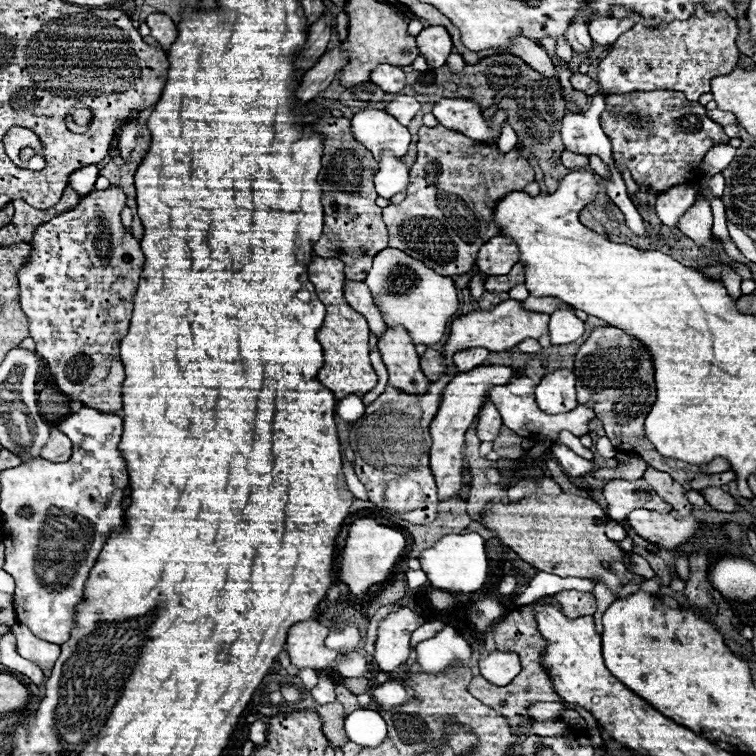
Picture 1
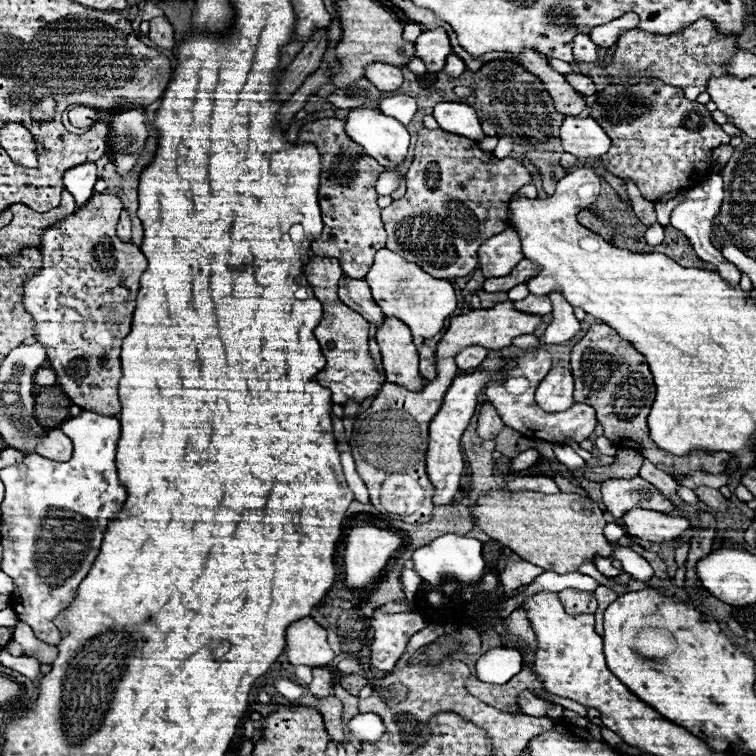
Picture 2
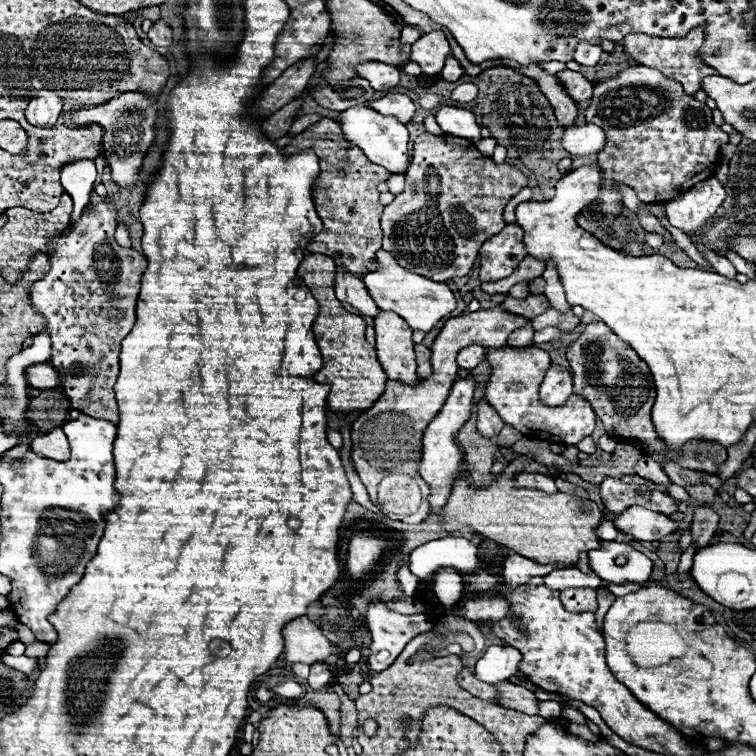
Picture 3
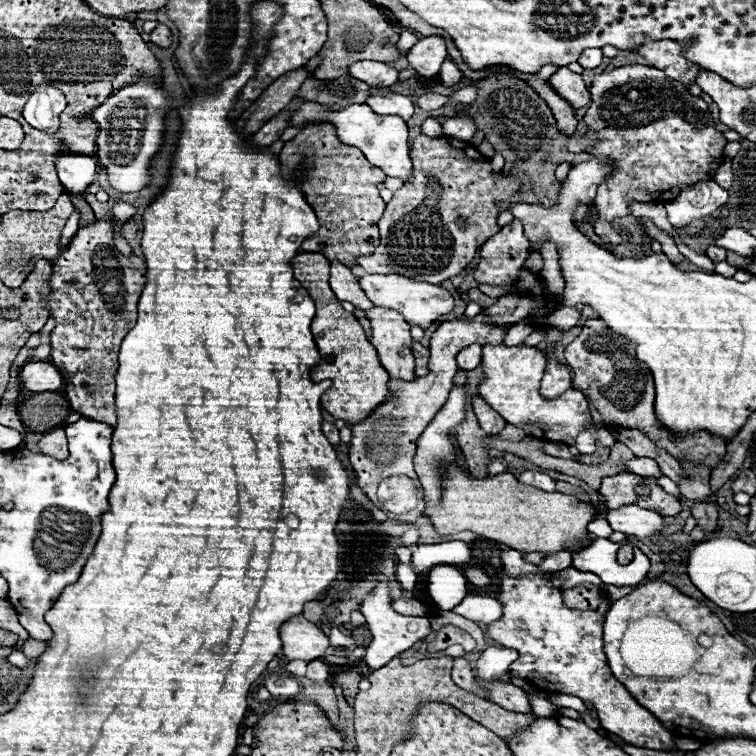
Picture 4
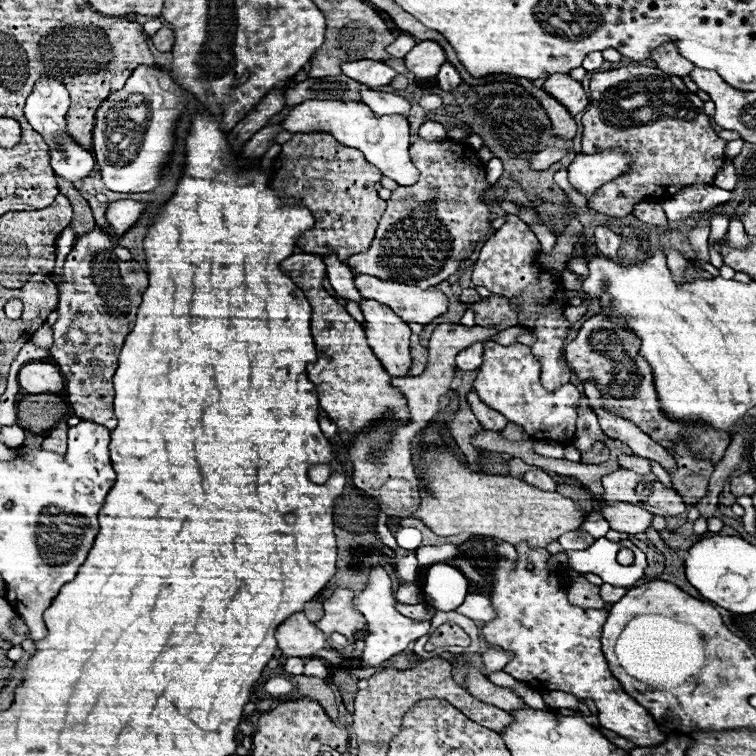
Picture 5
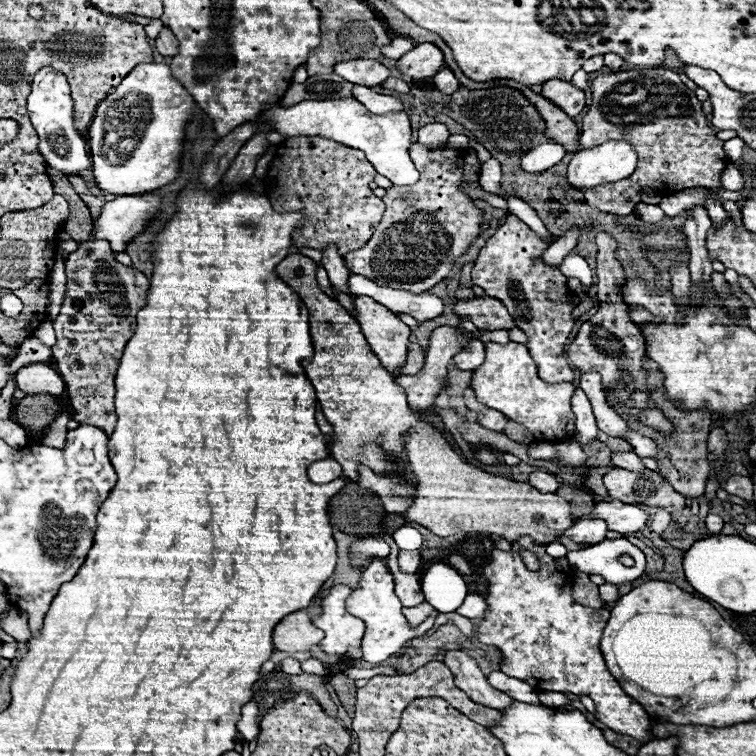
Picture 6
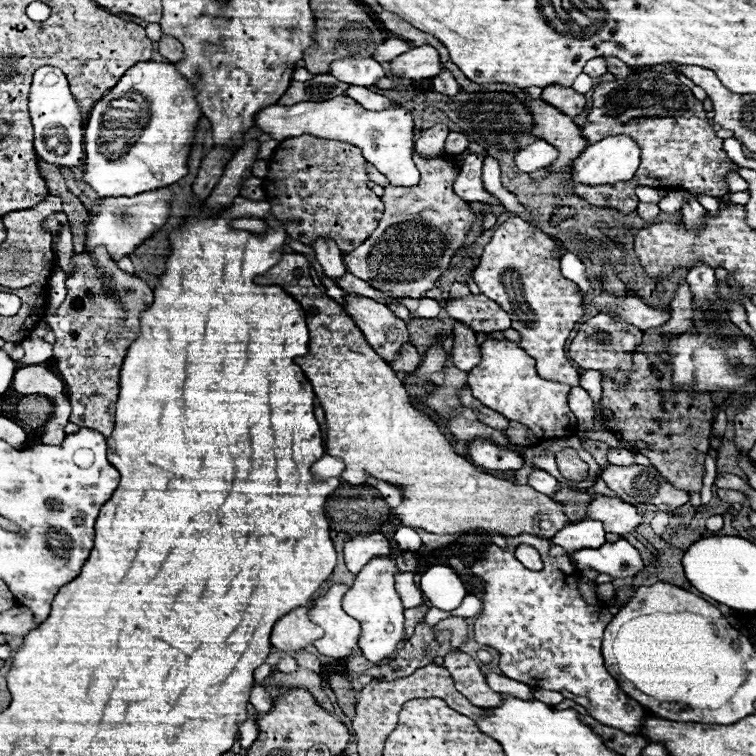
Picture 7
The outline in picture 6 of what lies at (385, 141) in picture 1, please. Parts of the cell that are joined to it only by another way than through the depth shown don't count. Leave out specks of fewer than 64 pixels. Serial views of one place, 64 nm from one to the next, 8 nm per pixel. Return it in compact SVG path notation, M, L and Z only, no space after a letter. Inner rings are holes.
M336 98L336 100L304 100L290 108L274 108L264 114L264 122L268 122L276 132L284 136L326 136L344 146L362 150L368 162L376 168L378 174L386 176L394 186L410 186L418 182L418 170L414 168L408 148L410 148L410 118L406 112L392 114L372 114L364 104L358 104L354 98Z

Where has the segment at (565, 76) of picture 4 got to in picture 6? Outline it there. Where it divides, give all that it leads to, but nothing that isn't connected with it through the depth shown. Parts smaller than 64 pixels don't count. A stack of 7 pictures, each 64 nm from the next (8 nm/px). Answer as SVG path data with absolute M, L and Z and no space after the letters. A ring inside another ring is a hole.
M552 78L542 84L542 96L558 104L568 116L576 116L586 106L586 96L580 88L576 88L572 82Z

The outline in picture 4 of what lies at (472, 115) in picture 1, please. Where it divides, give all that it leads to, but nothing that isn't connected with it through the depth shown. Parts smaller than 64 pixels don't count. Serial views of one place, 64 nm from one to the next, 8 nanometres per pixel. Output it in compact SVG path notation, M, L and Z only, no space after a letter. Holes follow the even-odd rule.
M452 114L452 116L444 116L444 122L442 122L442 130L446 136L452 136L452 138L458 138L458 140L466 140L470 142L476 134L476 126L474 126L474 120L470 116L464 116L464 114Z

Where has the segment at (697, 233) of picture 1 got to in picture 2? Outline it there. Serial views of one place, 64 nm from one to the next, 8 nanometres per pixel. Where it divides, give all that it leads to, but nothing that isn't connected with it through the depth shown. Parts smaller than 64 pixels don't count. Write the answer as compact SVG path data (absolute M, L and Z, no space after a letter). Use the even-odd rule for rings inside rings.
M710 174L708 180L704 180L702 184L694 186L694 188L688 192L686 200L672 212L672 226L678 228L680 232L684 232L684 234L688 236L688 240L692 242L696 254L698 254L702 260L716 264L718 274L720 274L730 286L738 286L740 276L742 276L740 270L738 270L734 264L730 264L730 262L722 256L722 252L716 250L716 248L712 246L712 242L710 242L712 224L714 224L714 218L716 218L716 214L718 214L720 204L722 204L722 176L720 176L720 174Z

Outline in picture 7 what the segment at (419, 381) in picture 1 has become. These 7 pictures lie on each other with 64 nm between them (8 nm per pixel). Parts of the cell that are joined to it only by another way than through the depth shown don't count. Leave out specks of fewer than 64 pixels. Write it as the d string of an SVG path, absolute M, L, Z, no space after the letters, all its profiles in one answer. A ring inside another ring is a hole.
M346 294L344 308L382 360L394 362L400 358L400 350L408 342L408 330L388 306L376 304L366 296Z

